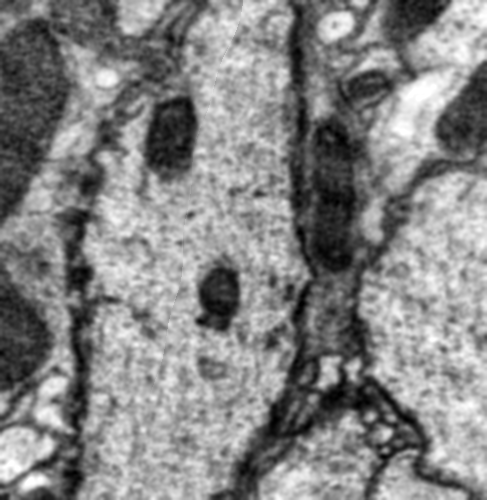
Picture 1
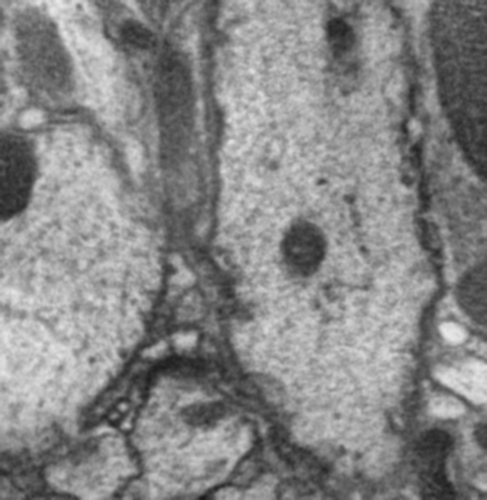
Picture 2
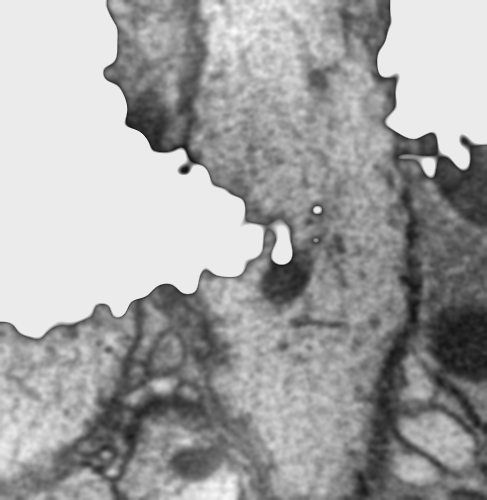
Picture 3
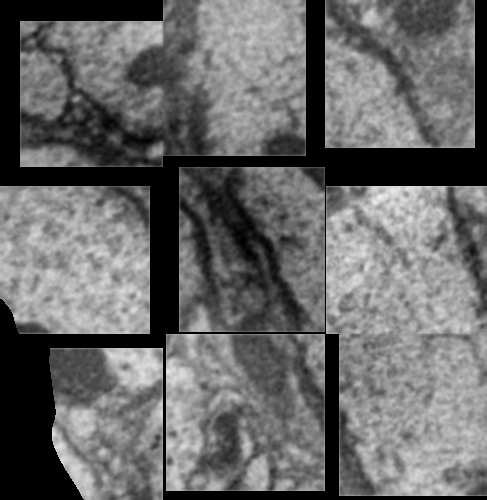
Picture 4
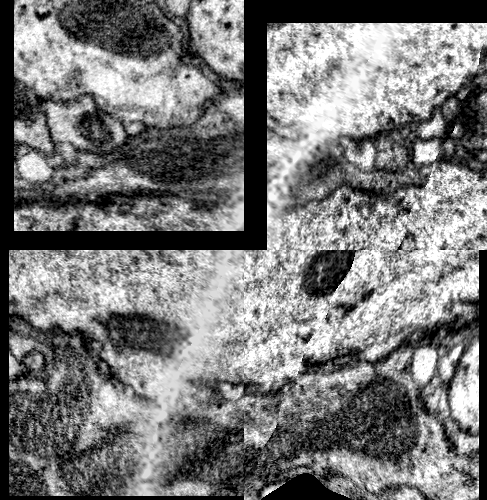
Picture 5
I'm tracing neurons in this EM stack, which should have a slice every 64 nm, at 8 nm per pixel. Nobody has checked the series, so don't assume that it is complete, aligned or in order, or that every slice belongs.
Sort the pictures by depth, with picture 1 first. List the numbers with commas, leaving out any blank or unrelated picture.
1, 5, 2, 3, 4

